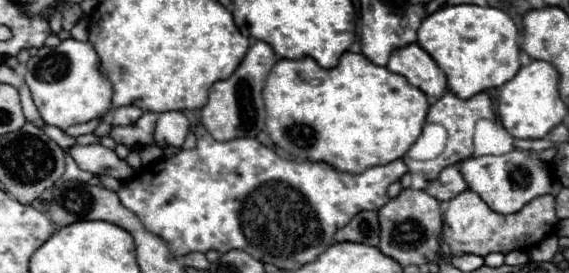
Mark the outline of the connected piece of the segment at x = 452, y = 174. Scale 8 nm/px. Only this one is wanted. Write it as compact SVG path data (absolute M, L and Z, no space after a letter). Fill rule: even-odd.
M445 167L439 173L439 177L425 187L425 191L431 197L439 199L439 201L451 201L455 195L463 193L465 189L467 189L467 183L461 177L461 173L459 173L457 167Z

